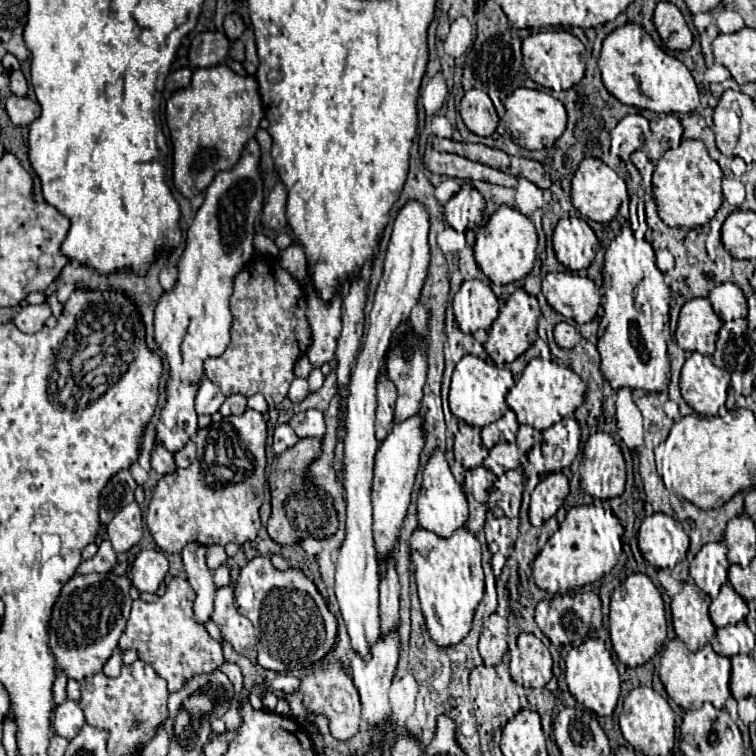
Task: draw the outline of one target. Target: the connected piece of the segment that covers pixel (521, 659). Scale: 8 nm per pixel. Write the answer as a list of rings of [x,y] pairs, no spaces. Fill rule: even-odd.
[[[519,634],[517,654],[511,658],[511,676],[517,684],[539,688],[545,686],[553,672],[553,660],[543,642],[531,634]]]

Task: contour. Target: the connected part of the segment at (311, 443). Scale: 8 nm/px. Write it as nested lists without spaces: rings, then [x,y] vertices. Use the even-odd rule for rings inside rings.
[[[303,438],[295,446],[286,450],[285,454],[277,456],[275,462],[271,464],[269,486],[271,486],[273,512],[267,524],[267,532],[277,544],[297,544],[305,538],[319,538],[319,540],[329,538],[339,528],[333,498],[325,490],[311,484],[311,480],[307,480],[309,466],[319,454],[321,454],[321,440]],[[297,456],[301,456],[301,462],[293,462],[297,460]]]

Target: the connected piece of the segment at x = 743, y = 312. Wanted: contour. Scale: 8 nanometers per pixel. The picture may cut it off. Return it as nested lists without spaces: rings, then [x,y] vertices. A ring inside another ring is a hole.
[[[725,282],[717,288],[713,288],[709,294],[709,302],[711,302],[715,314],[723,322],[747,316],[747,298],[743,296],[741,288],[731,282]]]

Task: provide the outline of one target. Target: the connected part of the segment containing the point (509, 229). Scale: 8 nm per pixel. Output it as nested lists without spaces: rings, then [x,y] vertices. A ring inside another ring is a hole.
[[[501,206],[489,218],[489,222],[481,226],[477,232],[475,262],[493,284],[513,284],[531,272],[537,245],[538,236],[533,222],[527,216],[523,216],[519,210]]]

